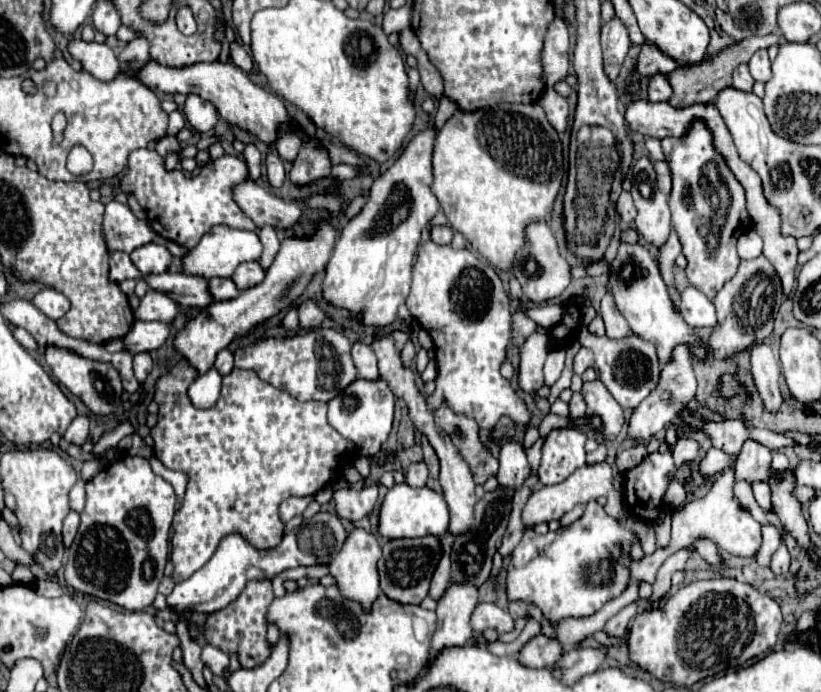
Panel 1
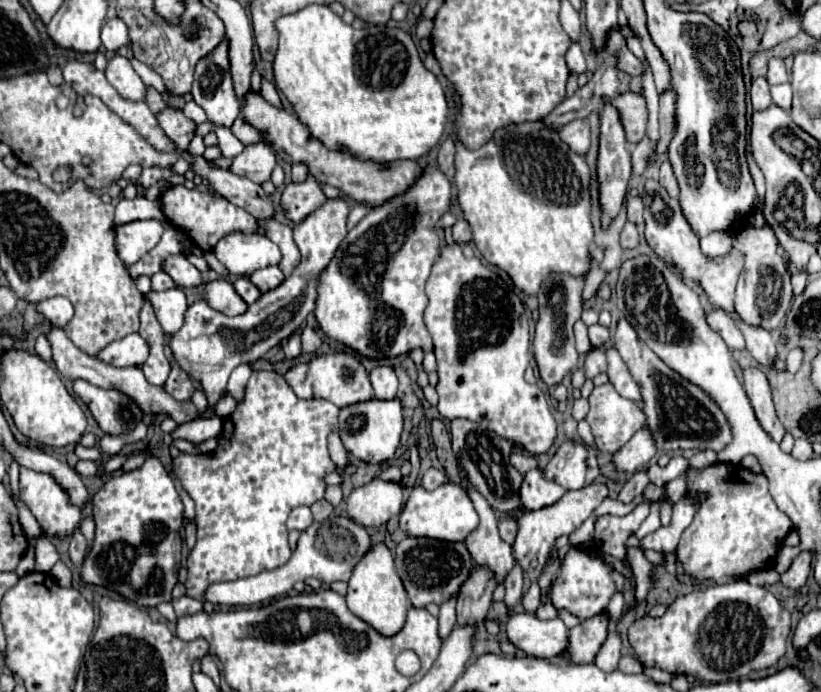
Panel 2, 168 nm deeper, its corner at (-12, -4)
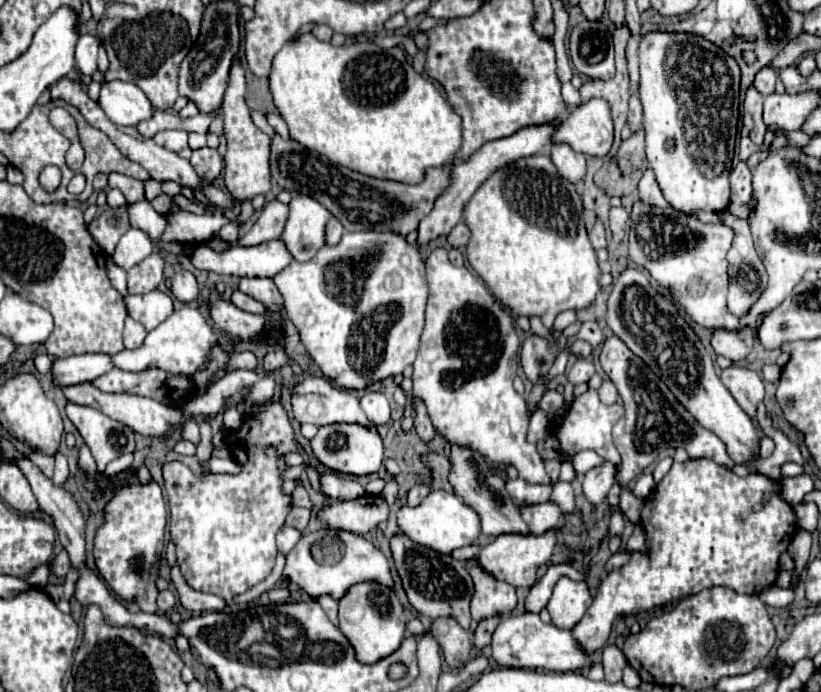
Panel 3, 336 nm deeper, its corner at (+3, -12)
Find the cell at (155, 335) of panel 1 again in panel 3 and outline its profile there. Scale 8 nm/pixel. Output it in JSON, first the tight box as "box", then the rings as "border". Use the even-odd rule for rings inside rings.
{"box":[51,355,111,387],"border":[[[75,355],[65,359],[55,359],[51,367],[51,379],[55,387],[79,385],[85,381],[93,381],[97,375],[111,371],[111,355]]]}

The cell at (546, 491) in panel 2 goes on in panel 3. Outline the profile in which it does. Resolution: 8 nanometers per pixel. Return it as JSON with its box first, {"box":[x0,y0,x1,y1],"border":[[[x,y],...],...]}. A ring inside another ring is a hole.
{"box":[521,501,561,535],"border":[[[547,501],[547,503],[525,507],[521,511],[521,517],[529,525],[533,535],[543,535],[543,533],[547,533],[551,529],[557,529],[559,519],[561,519],[561,511],[559,511],[559,507],[555,503]]]}

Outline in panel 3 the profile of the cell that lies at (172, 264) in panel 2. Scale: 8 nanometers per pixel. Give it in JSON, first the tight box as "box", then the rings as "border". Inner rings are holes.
{"box":[171,271,199,303],"border":[[[179,271],[171,277],[173,285],[171,285],[171,293],[183,301],[183,303],[191,303],[197,299],[199,295],[199,285],[197,285],[197,279],[191,271]]]}

